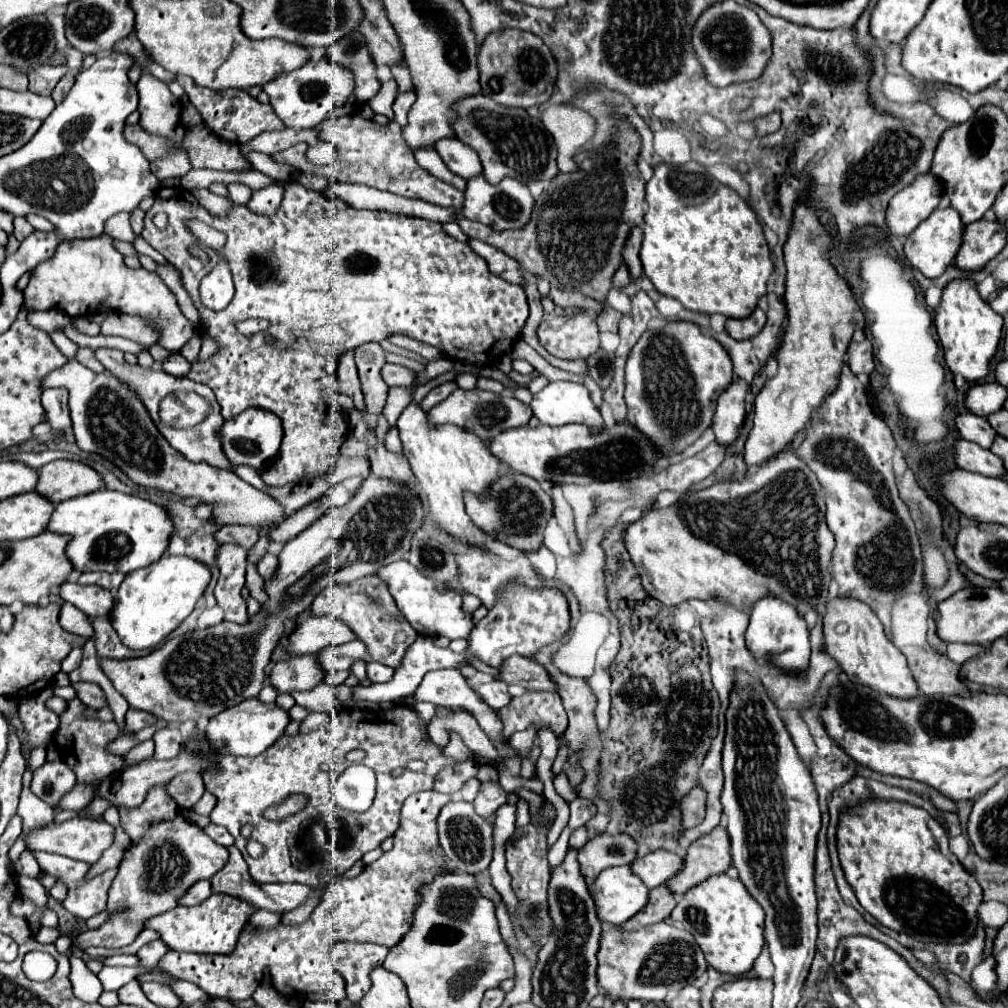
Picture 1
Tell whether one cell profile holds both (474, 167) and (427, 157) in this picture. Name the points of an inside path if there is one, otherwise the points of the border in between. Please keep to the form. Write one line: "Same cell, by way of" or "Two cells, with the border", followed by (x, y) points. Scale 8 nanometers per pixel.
Two cells, with the border (434, 146), (439, 156), (443, 159), (445, 166), (451, 172), (458, 174), (467, 181)

